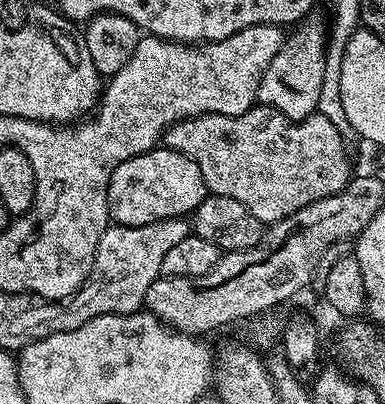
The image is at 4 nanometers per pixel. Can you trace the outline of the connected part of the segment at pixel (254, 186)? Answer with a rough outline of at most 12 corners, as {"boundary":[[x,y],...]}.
{"boundary":[[321,113],[202,114],[162,145],[270,224],[346,190]]}

